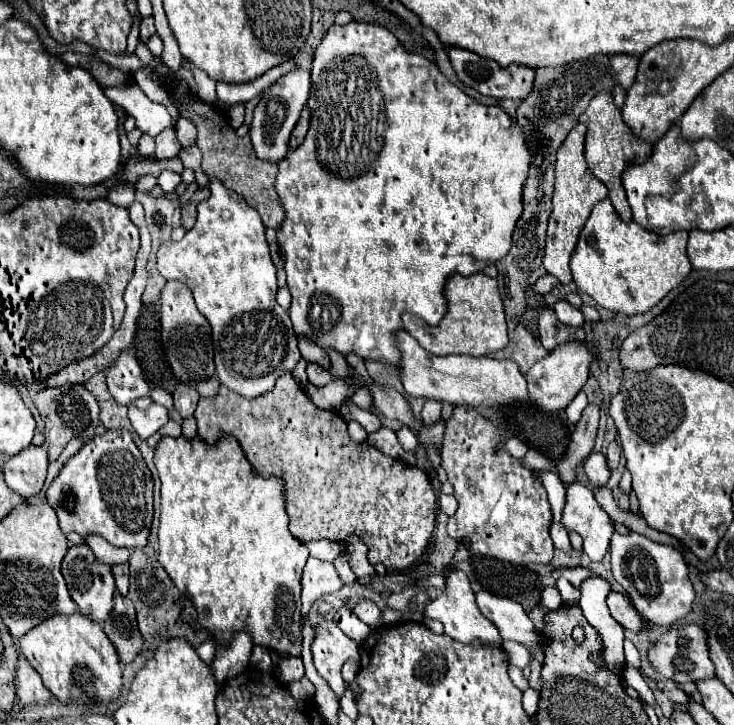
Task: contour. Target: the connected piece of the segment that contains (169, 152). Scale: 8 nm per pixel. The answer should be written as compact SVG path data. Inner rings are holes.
M166 128L160 132L160 136L154 138L156 140L156 152L154 152L154 158L158 160L170 160L170 158L176 158L178 152L180 152L180 144L178 144L178 138L176 138L176 132L174 128Z

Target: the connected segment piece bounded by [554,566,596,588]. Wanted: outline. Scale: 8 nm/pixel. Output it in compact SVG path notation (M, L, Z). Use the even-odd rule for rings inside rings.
M578 566L578 568L560 568L560 570L556 570L556 572L554 572L554 578L558 580L560 576L566 578L566 580L570 580L576 588L580 588L580 584L582 584L586 578L596 576L596 572L592 572L590 568L582 568L582 566Z

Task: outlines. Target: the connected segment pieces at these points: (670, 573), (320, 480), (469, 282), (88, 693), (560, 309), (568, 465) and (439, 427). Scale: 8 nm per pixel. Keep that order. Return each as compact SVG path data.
M614 534L610 540L612 554L612 574L614 580L628 592L634 608L650 622L660 626L674 626L682 620L694 600L694 590L688 580L688 566L674 546L658 544L642 534Z
M282 374L274 384L274 390L252 400L220 386L216 396L198 400L194 418L198 422L198 434L206 442L216 442L222 434L234 434L258 474L284 478L286 512L290 516L290 532L294 538L302 542L306 542L306 536L312 540L330 538L342 542L348 540L350 534L358 534L368 546L368 562L380 562L394 572L404 572L422 558L436 526L436 496L428 474L418 466L408 466L384 456L368 442L354 442L348 434L346 420L338 412L314 406L292 374Z
M482 272L474 276L452 274L446 280L444 296L448 300L448 312L436 326L422 322L422 318L414 314L402 314L404 330L412 334L424 350L436 356L448 356L448 354L488 356L496 350L502 350L508 344L508 326L506 326L504 306L498 292L498 282L494 278Z
M56 614L34 626L20 640L20 650L32 668L42 676L44 686L64 704L70 700L90 706L96 702L112 702L120 696L122 664L118 652L102 626L82 614Z
M558 300L558 304L556 304L554 312L556 312L558 320L560 320L562 324L566 324L566 326L580 328L580 326L584 324L584 316L582 316L582 312L580 312L578 308L570 306L566 300Z
M588 404L582 412L582 418L578 420L574 432L572 432L572 442L566 450L566 454L556 462L560 468L560 478L564 486L572 484L576 480L576 466L592 452L594 440L596 440L596 430L598 430L598 404Z
M440 420L438 424L434 424L434 426L424 426L422 422L420 422L420 434L418 434L418 438L420 438L420 444L424 446L424 444L434 444L434 446L442 446L442 436L444 436L444 422Z

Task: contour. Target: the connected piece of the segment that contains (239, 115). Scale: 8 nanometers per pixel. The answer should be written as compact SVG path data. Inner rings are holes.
M244 105L233 106L229 111L230 123L234 129L239 128L244 122L245 107Z

